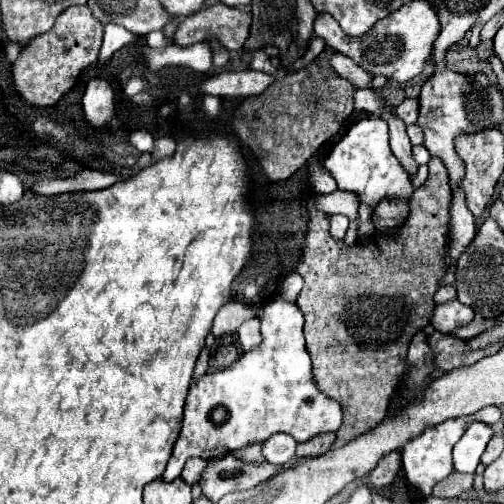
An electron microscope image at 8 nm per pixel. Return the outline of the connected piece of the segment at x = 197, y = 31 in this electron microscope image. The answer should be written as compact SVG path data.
M213 2L207 8L199 10L193 16L187 16L177 32L173 42L179 46L191 46L207 36L215 34L219 42L229 50L241 50L251 26L251 14L241 8L231 8L221 2Z

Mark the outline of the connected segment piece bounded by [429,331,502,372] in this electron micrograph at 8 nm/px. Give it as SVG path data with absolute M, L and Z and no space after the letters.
M435 331L429 337L429 344L433 350L437 368L449 372L453 368L469 366L481 360L483 356L495 354L502 347L501 344L493 344L485 350L469 350L467 338L457 338L452 334L443 334Z

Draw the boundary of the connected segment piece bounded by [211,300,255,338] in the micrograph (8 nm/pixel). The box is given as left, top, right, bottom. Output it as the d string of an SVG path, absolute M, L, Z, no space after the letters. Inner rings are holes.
M229 300L217 312L217 316L213 320L211 334L215 338L221 338L223 334L233 334L233 332L237 332L237 326L241 326L241 322L245 322L249 318L255 318L255 312L247 304L243 304L239 300Z

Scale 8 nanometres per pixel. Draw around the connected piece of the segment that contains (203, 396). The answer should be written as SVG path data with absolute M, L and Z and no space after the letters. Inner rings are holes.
M277 298L265 306L259 320L263 334L259 348L243 354L243 358L229 368L205 374L199 382L191 382L183 428L163 472L167 482L179 478L185 460L191 456L213 460L247 444L263 442L277 432L291 434L297 442L305 442L315 434L335 432L341 426L339 402L321 394L313 382L313 364L305 348L303 314L299 306ZM217 406L227 410L223 424L213 424L209 418L211 410Z

